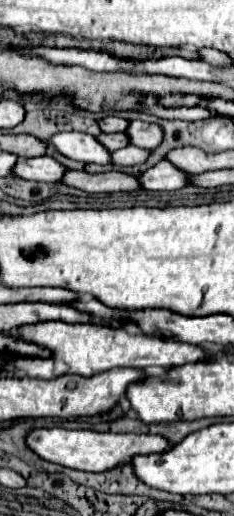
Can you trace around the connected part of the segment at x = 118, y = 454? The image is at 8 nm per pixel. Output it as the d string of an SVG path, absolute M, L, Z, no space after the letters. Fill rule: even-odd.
M35 429L27 435L27 445L45 461L87 471L87 473L103 473L111 471L119 465L129 465L135 455L147 453L163 453L173 445L165 441L161 435L135 435L135 433L97 433L97 431L71 431L71 429Z

